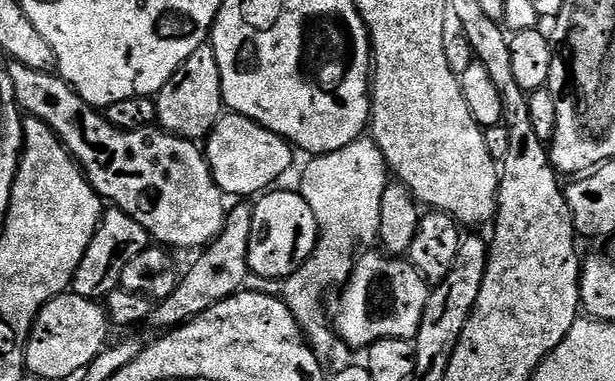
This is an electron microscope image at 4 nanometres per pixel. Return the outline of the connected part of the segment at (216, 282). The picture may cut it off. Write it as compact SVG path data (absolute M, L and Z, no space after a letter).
M237 203L228 210L225 227L219 237L206 245L201 257L188 270L184 270L181 282L171 291L169 297L154 304L153 313L148 318L148 324L153 324L157 331L172 331L179 325L201 313L207 312L211 307L223 303L246 288L245 280L250 280L249 271L249 219L251 209L248 204Z

